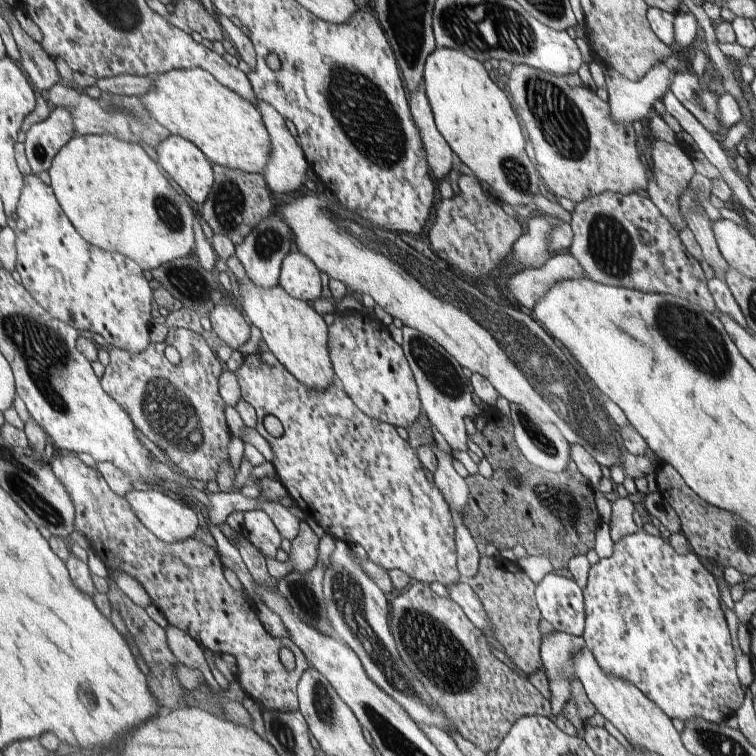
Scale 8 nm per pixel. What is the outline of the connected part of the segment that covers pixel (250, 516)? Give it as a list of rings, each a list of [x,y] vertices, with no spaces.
[[[252,509],[243,511],[243,513],[243,527],[249,530],[245,536],[250,538],[249,541],[258,548],[264,557],[275,558],[283,538],[275,522],[262,509]]]

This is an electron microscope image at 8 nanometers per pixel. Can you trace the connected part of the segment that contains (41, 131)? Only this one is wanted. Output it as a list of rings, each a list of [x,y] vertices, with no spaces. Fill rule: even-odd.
[[[56,107],[46,120],[30,126],[24,143],[26,158],[34,174],[49,172],[52,162],[75,134],[75,118],[64,107]]]

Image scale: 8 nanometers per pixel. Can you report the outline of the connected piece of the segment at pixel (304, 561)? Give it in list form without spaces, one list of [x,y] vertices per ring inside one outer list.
[[[300,521],[299,536],[292,542],[289,558],[294,563],[294,571],[309,571],[316,566],[318,556],[318,541],[320,539],[312,531],[306,521]]]

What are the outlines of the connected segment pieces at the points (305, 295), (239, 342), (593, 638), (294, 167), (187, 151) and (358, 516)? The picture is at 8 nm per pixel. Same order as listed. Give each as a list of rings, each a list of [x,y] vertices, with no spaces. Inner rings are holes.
[[[292,251],[292,254],[287,254],[279,282],[279,285],[292,298],[307,303],[312,303],[312,300],[320,298],[320,294],[322,294],[319,267],[300,251]]]
[[[234,302],[217,304],[209,316],[212,328],[220,340],[226,342],[233,351],[248,342],[250,326],[244,320],[242,312],[234,308]]]
[[[639,528],[638,532],[626,535],[614,543],[612,556],[600,559],[590,567],[587,583],[583,588],[583,597],[586,599],[586,628],[583,630],[582,637],[585,640],[585,646],[593,652],[596,662],[607,675],[628,681],[639,687],[670,718],[679,718],[684,722],[691,718],[702,717],[713,723],[724,723],[726,718],[730,718],[742,706],[747,689],[742,688],[742,684],[738,682],[738,676],[734,672],[736,652],[732,648],[732,640],[730,640],[728,624],[724,620],[724,612],[720,608],[718,584],[716,584],[716,578],[710,574],[710,570],[700,562],[700,558],[692,550],[686,556],[680,556],[672,549],[668,540],[646,534],[643,528]]]
[[[258,101],[260,114],[263,114],[273,150],[269,164],[263,172],[270,192],[290,194],[296,192],[305,182],[310,168],[301,145],[286,127],[285,118],[266,101]]]
[[[170,135],[155,148],[158,163],[172,176],[194,204],[207,200],[215,182],[212,166],[190,140]]]
[[[257,352],[254,355],[248,355],[244,357],[244,362],[240,370],[236,372],[237,377],[240,378],[240,386],[242,390],[242,398],[254,407],[257,414],[258,424],[255,429],[260,433],[262,438],[265,438],[275,454],[275,459],[272,464],[278,475],[278,479],[287,487],[289,496],[298,501],[303,507],[304,511],[311,515],[314,520],[321,526],[323,530],[336,539],[346,542],[349,546],[360,546],[368,553],[368,558],[374,562],[374,564],[380,565],[386,571],[390,569],[403,570],[412,580],[420,581],[426,584],[432,584],[432,582],[440,582],[444,586],[456,583],[458,580],[458,569],[456,568],[456,549],[454,546],[454,522],[451,517],[451,512],[447,506],[447,501],[443,497],[443,494],[439,491],[439,487],[434,486],[428,478],[426,478],[426,472],[422,468],[423,464],[420,464],[421,460],[418,460],[419,456],[416,456],[416,452],[412,450],[412,446],[400,438],[400,434],[396,432],[396,428],[392,424],[386,424],[384,421],[378,421],[367,415],[360,407],[356,406],[356,403],[352,400],[350,395],[343,389],[343,386],[337,380],[326,390],[315,391],[304,386],[273,355],[271,352]],[[268,414],[273,414],[280,420],[284,428],[284,433],[279,438],[272,436],[264,429],[264,417]]]

